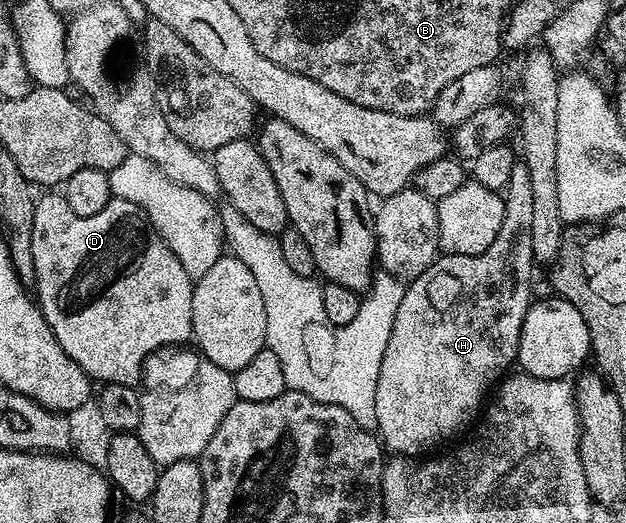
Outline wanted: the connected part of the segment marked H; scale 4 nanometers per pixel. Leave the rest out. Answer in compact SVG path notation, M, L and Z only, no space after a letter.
M517 164L514 172L510 172L502 197L504 219L494 242L484 252L480 255L445 253L404 287L402 304L398 304L398 312L394 315L390 344L386 344L386 356L382 356L382 368L378 368L378 388L374 392L378 437L393 455L423 455L431 451L428 449L435 442L458 433L475 416L480 401L482 406L489 391L501 381L503 370L516 362L522 320L526 320L528 307L534 301L534 240L530 236L534 195L530 188L530 172L523 164Z

